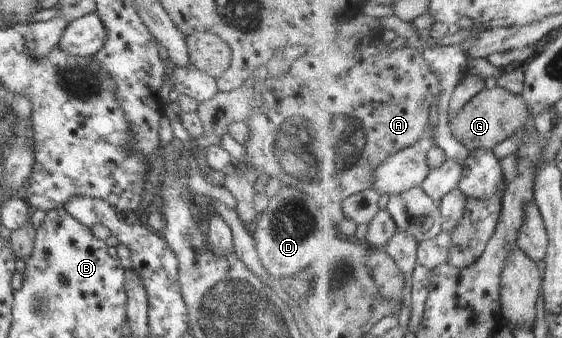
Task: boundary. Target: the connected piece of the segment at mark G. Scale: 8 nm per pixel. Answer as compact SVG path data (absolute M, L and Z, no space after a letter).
M497 85L492 89L486 87L466 108L462 108L462 112L454 116L451 128L453 136L474 151L478 148L498 148L498 144L502 144L503 140L518 136L518 132L529 129L533 124L534 114L523 94L514 94Z

